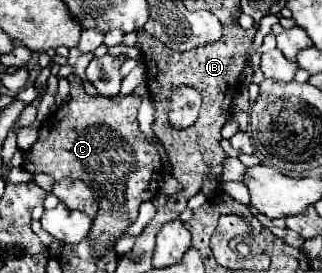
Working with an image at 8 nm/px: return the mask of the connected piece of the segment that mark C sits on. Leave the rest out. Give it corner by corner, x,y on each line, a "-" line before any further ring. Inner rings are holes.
76,75
68,77
70,81
70,99
58,107
56,113
48,115
42,121
42,127
38,131
38,141
32,145
32,151
24,153
24,169
30,173
46,173
50,177
64,179
82,179
94,193
94,199
98,201
98,215
94,219
94,225
90,229
90,237
94,239
96,251
104,251
108,243
114,243
126,229
132,225
138,217
138,207
152,199
158,191
160,181
160,153
144,139
142,131
138,129
138,107
140,97
138,95
126,95
126,97
88,97
82,89
82,79

